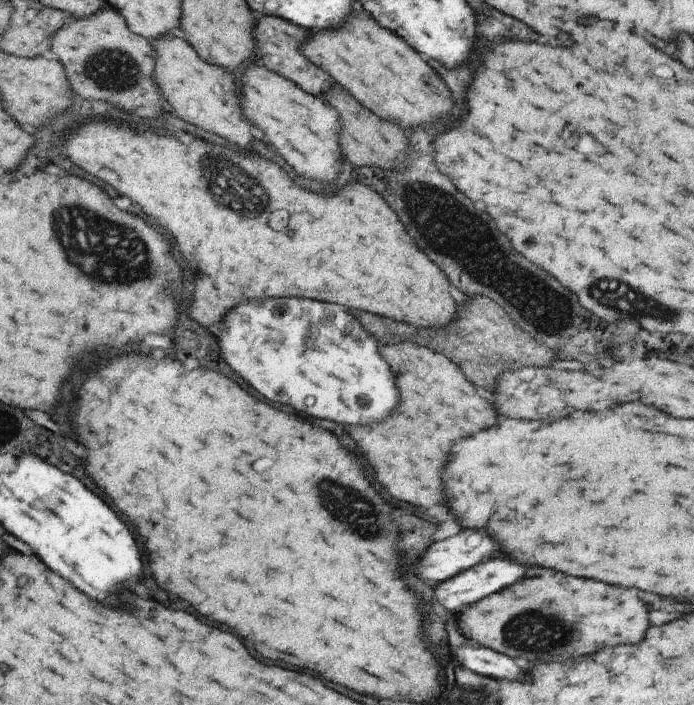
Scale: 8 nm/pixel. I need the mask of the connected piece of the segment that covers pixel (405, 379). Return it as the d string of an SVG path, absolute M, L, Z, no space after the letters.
M401 340L401 342L397 342L397 344L379 343L377 350L379 350L379 356L387 362L387 366L395 372L395 382L399 384L399 396L403 396L403 400L399 400L399 412L395 412L395 416L389 416L387 422L383 422L383 424L373 424L371 428L351 428L349 436L355 440L355 444L357 444L357 440L359 440L359 448L361 448L361 452L365 454L369 466L371 466L371 468L375 466L375 480L377 480L387 492L389 492L389 486L391 486L391 496L393 496L393 498L405 500L405 502L409 502L411 506L423 506L423 508L431 508L431 506L435 506L435 504L443 504L443 502L445 502L445 494L443 494L443 482L441 482L441 468L447 464L447 456L449 456L451 444L453 444L455 440L459 440L459 438L467 438L467 436L475 434L475 432L479 432L479 430L485 430L485 428L489 428L489 426L495 426L495 424L497 424L495 406L493 406L491 402L487 402L485 398L481 398L481 396L477 394L475 386L463 376L463 373L457 368L457 365L453 364L446 356L438 352L429 350L421 345L416 345L407 340Z

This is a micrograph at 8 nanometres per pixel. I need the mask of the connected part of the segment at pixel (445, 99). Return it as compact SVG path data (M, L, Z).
M359 12L347 22L347 28L339 28L339 32L319 32L319 36L315 34L303 42L299 52L327 72L359 104L381 120L395 122L402 130L413 130L417 124L437 124L447 118L453 106L447 86L413 50L399 40L399 36L379 28L371 18Z

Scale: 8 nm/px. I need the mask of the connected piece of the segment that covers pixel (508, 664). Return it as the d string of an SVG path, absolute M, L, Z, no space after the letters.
M465 644L455 650L455 658L459 664L463 664L465 668L469 668L481 676L489 676L489 678L497 678L497 680L519 680L519 682L529 680L529 672L523 670L521 666L517 666L511 658L497 654L493 650L481 648L481 646L473 648L473 646Z

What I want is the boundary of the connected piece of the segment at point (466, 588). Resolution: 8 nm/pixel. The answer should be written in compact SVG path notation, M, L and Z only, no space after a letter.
M491 558L487 562L483 562L481 566L477 564L475 568L469 568L467 572L459 572L459 576L453 576L445 582L441 582L435 590L435 598L439 600L439 604L451 612L459 612L463 606L473 604L475 600L489 596L491 592L499 592L501 588L507 588L511 584L515 584L517 580L521 580L527 572L527 566L509 560L509 558Z

